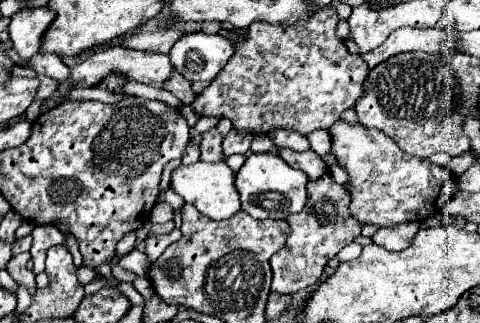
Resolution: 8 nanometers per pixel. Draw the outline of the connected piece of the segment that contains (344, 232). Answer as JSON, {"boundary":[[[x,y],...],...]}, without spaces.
{"boundary":[[[329,173],[319,181],[309,181],[307,193],[309,193],[307,207],[301,213],[287,217],[291,225],[291,235],[285,247],[271,257],[273,269],[271,291],[287,295],[307,285],[313,285],[321,277],[327,261],[335,257],[345,245],[353,243],[355,237],[361,235],[361,225],[357,225],[357,221],[347,213],[349,205],[347,191],[343,189],[343,185],[337,185]]]}

